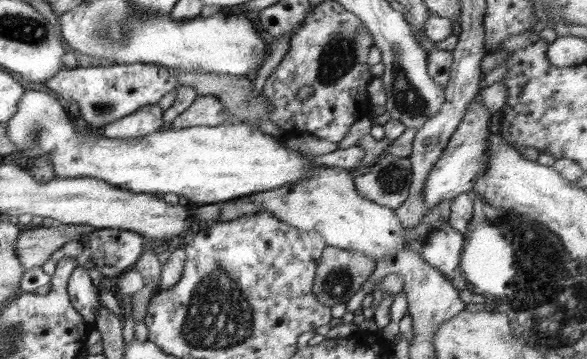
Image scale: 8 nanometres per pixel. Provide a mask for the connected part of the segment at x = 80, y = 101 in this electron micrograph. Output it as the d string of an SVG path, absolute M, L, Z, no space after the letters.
M144 63L64 68L45 84L46 89L54 92L58 100L68 105L74 102L78 106L81 123L100 130L114 120L130 116L151 104L158 104L162 96L181 86L168 67Z

